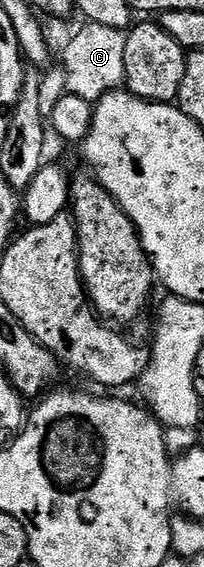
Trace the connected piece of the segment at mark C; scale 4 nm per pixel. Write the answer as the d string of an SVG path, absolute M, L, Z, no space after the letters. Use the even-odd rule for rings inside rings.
M86 22L69 41L63 53L61 68L66 77L66 92L96 103L111 92L122 88L125 79L123 54L126 50L126 34L105 25Z

